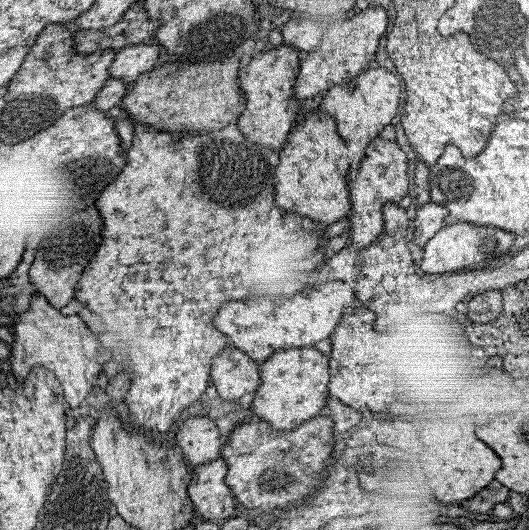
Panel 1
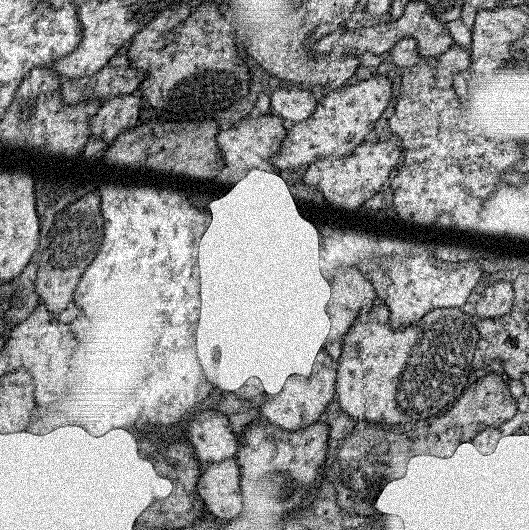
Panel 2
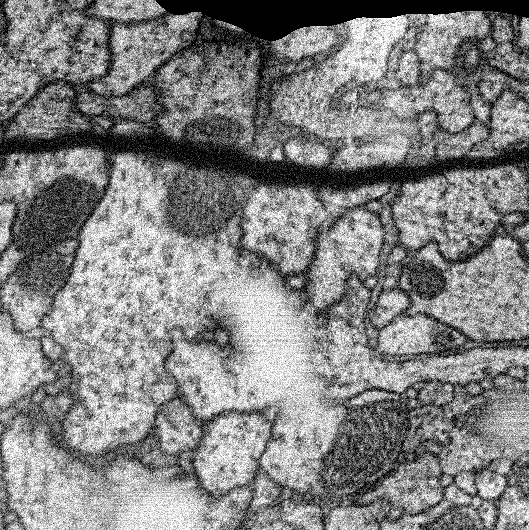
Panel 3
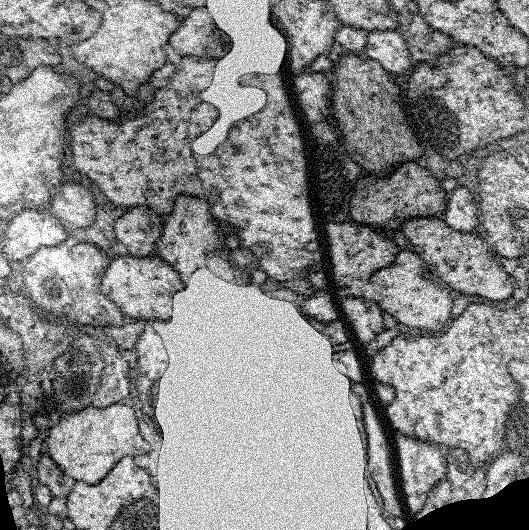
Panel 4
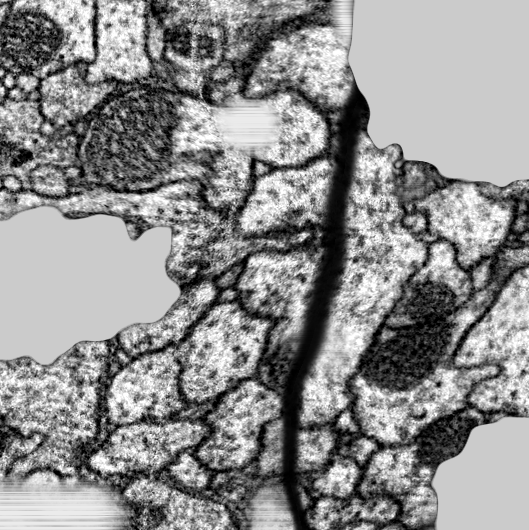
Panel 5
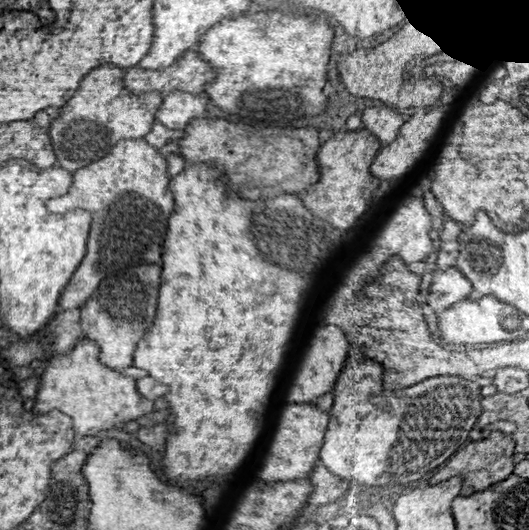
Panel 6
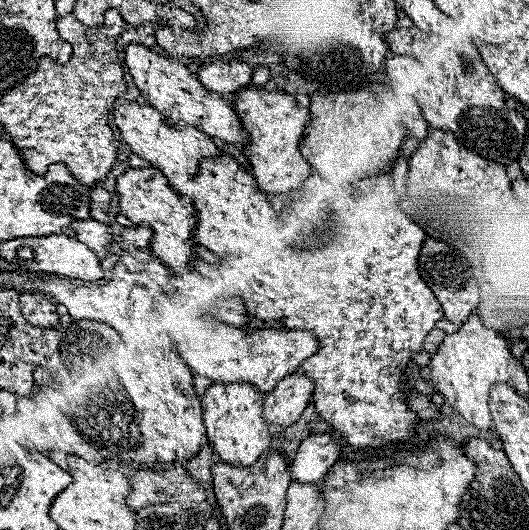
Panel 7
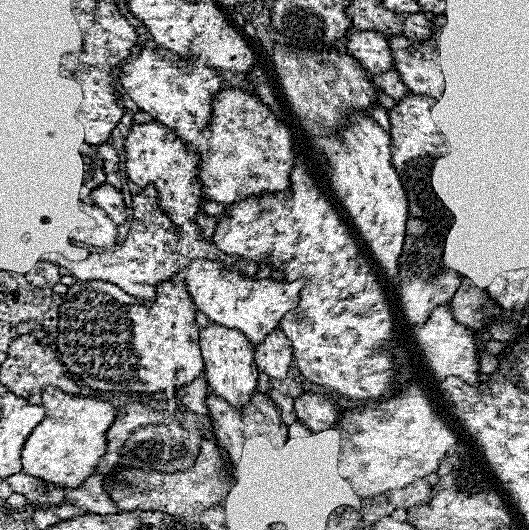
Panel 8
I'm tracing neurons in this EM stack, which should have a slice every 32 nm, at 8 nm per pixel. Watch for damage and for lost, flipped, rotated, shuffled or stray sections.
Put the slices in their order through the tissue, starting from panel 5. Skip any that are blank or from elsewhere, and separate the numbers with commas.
5, 6, 8, 3, 4, 1, 7, 2

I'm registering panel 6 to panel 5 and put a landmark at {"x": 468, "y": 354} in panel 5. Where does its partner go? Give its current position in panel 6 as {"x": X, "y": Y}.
{"x": 80, "y": 224}

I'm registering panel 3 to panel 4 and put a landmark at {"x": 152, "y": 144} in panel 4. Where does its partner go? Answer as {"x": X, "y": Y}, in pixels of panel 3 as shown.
{"x": 108, "y": 377}

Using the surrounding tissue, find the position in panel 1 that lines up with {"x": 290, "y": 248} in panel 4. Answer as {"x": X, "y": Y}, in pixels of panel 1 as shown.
{"x": 293, "y": 245}

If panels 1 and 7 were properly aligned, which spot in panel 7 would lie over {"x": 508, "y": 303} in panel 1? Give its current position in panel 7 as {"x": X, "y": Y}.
{"x": 13, "y": 306}

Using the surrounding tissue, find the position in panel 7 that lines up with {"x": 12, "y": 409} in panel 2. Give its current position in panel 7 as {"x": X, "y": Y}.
{"x": 519, "y": 436}

